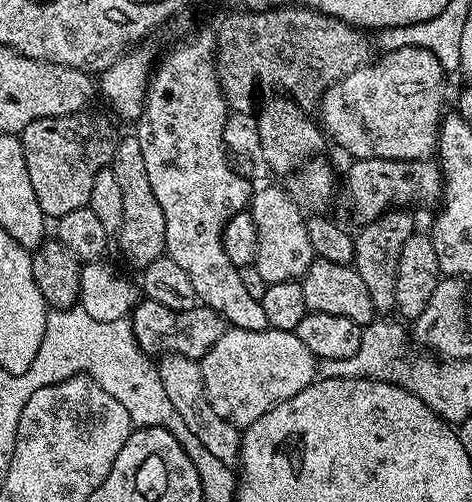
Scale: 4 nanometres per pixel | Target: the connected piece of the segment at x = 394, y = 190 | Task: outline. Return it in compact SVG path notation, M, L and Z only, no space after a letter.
M371 158L370 160L352 161L353 165L345 172L345 200L349 203L349 212L357 216L358 225L370 224L390 210L414 210L413 208L438 207L443 195L443 177L441 166L436 159L427 160L384 160Z

